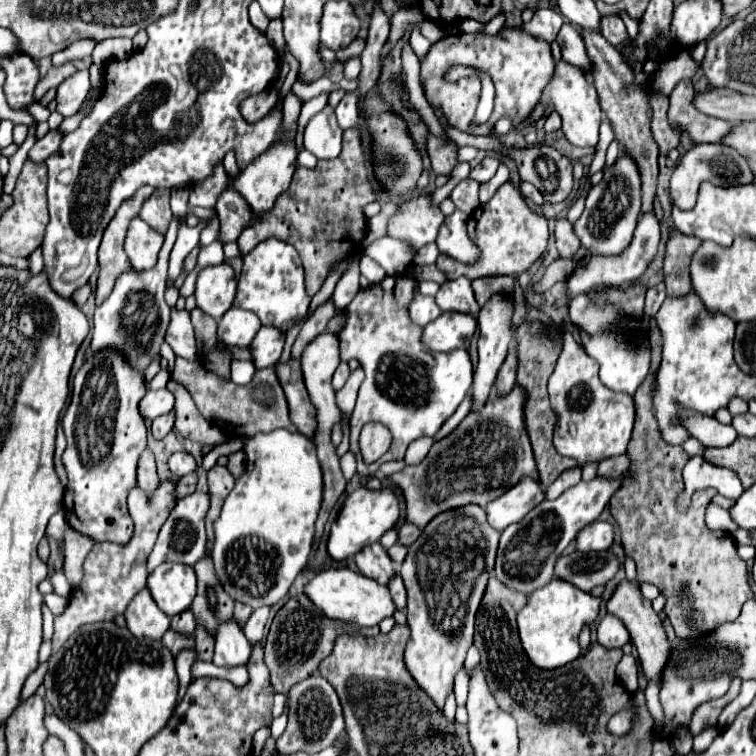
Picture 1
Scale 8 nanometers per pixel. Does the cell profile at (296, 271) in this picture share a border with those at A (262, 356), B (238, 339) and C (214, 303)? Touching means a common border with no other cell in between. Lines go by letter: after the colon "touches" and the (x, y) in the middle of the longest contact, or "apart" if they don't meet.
A: touches (274, 327)
B: touches (251, 311)
C: touches (234, 293)

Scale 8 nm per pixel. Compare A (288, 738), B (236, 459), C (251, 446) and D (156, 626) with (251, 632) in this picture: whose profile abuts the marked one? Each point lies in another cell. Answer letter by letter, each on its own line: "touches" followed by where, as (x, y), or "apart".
A: apart
B: apart
C: touches (262, 606)
D: apart

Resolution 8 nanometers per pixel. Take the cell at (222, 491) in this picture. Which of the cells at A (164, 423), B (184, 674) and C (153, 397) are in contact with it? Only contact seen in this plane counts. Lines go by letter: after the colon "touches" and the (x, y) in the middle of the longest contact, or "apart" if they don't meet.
A: apart
B: apart
C: apart

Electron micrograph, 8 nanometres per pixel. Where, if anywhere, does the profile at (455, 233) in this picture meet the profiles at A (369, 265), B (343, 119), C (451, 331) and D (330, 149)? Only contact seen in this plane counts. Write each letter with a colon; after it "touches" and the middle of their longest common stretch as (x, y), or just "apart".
A: apart
B: apart
C: apart
D: apart

